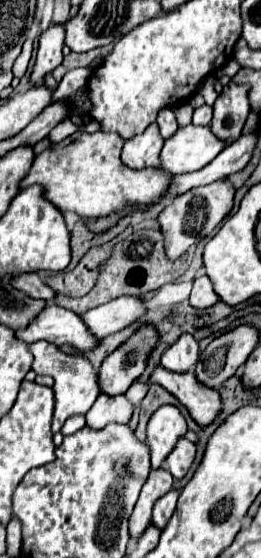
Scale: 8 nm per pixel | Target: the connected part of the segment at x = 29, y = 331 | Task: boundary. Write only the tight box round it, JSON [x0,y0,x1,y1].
[16,303,100,353]

